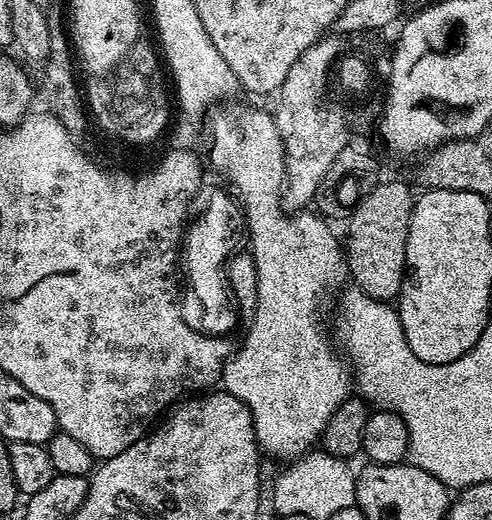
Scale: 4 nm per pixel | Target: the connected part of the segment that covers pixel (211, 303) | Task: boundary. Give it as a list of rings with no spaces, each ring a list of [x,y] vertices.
[[[206,184],[195,196],[182,248],[192,292],[202,308],[199,329],[210,336],[229,335],[240,318],[239,305],[227,282],[226,265],[244,235],[244,212],[239,201],[224,190]]]

